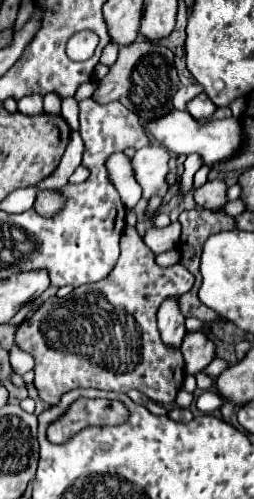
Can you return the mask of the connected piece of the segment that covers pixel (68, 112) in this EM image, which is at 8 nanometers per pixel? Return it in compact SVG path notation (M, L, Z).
M75 97L65 99L63 109L61 109L61 117L67 121L67 125L71 127L71 131L77 131L77 121L79 121L79 111L77 111L77 101Z

